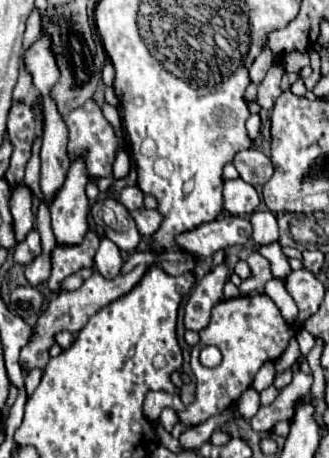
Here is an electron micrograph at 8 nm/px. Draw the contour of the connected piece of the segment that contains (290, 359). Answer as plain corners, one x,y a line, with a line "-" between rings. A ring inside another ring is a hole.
291,337
291,341
289,341
289,347
285,349
285,353
283,353
283,357
279,359
279,363
275,363
275,369
277,369
277,375
279,373
283,373
285,369
289,369
295,361
297,361
297,357
301,355
301,351
299,351
299,345
297,345
297,339
295,337

